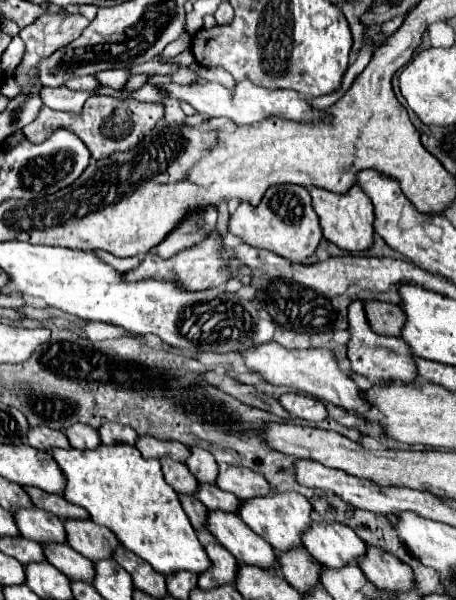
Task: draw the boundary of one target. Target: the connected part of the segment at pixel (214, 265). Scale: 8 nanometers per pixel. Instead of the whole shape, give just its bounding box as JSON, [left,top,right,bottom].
[123,236,231,290]

